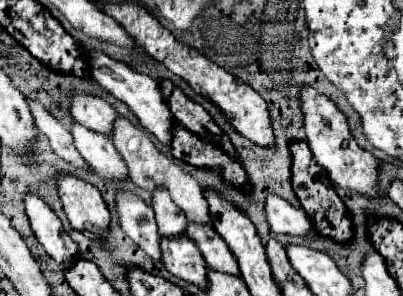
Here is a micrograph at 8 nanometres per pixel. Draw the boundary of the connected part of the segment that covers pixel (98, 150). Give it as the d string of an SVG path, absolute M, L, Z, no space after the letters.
M76 122L72 124L70 132L74 136L74 144L78 152L100 178L112 182L128 180L128 166L108 136L96 134Z

